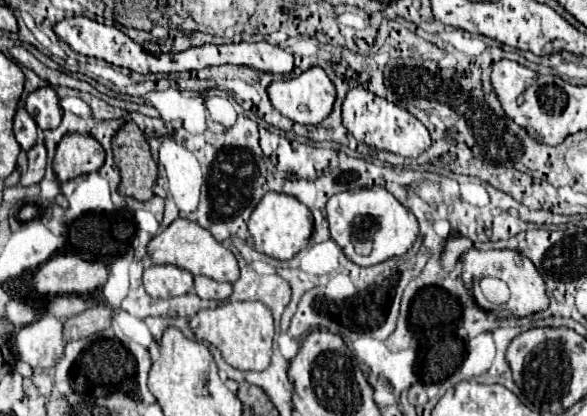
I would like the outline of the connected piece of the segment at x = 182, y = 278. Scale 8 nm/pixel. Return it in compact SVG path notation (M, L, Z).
M148 266L144 270L144 288L152 298L184 296L194 288L194 276L178 266Z

